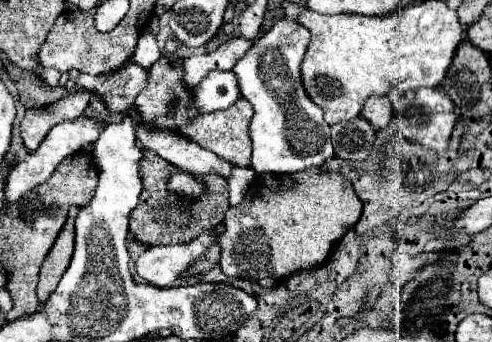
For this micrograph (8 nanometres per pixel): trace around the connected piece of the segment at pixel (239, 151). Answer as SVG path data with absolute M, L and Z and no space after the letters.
M160 58L150 68L150 86L146 86L146 90L136 98L136 110L144 126L176 132L234 166L250 166L252 148L250 148L248 124L254 114L250 102L246 98L238 98L238 102L226 110L198 114L196 118L190 116L192 104L194 104L194 90L188 88L188 84L184 82L184 58L178 60Z

